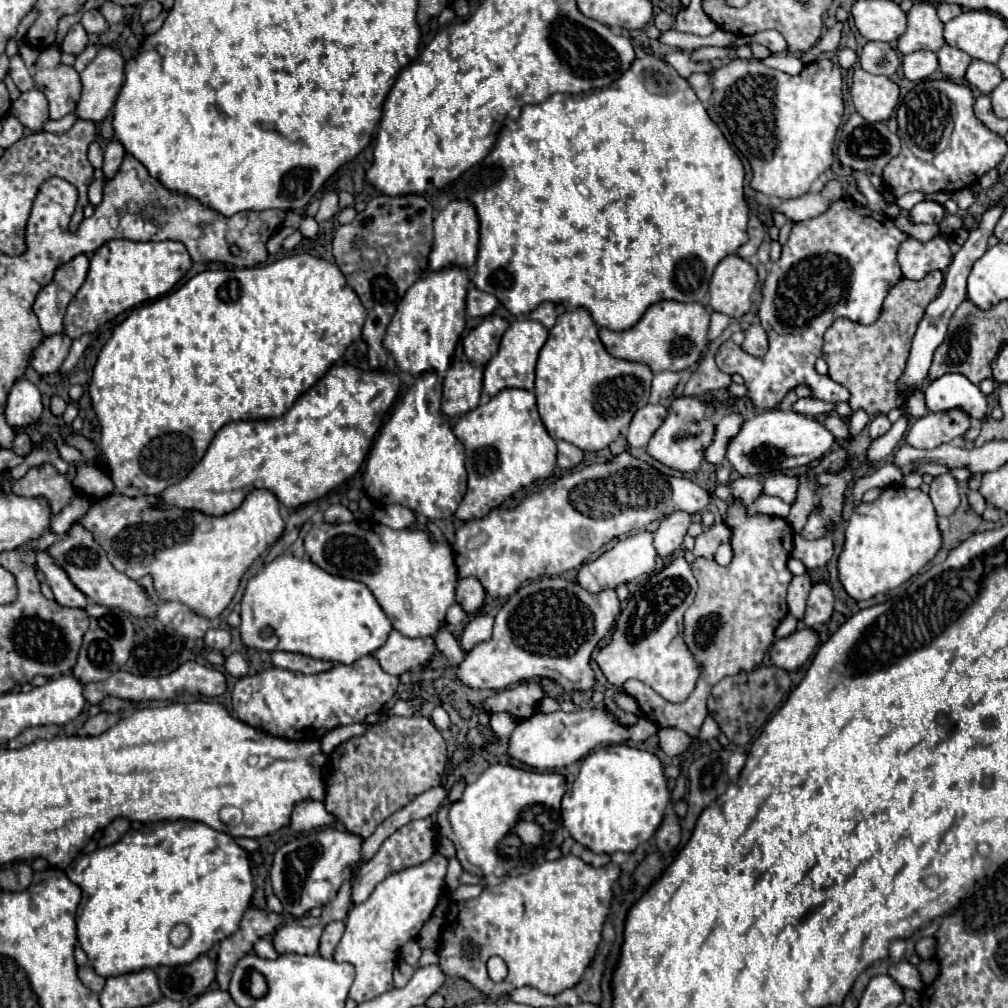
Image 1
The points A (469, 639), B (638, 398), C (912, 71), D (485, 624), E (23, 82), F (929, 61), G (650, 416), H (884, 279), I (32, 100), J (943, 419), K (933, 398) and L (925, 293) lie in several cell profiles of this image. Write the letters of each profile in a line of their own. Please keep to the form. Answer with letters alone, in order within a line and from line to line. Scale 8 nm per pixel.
A D
B
C F
E
G
H
I
J
K
L

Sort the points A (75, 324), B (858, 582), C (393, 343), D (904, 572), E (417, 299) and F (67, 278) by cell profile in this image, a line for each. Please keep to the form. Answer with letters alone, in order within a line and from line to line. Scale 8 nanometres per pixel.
A
B D
C E
F

